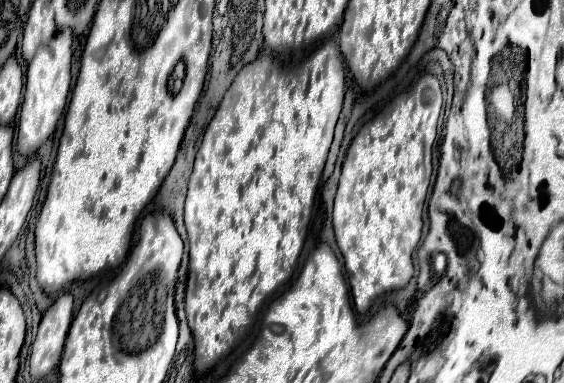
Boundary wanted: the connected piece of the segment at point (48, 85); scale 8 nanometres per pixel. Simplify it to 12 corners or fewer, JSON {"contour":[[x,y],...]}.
{"contour":[[61,30],[27,66],[17,150],[55,132],[71,86],[73,34]]}

